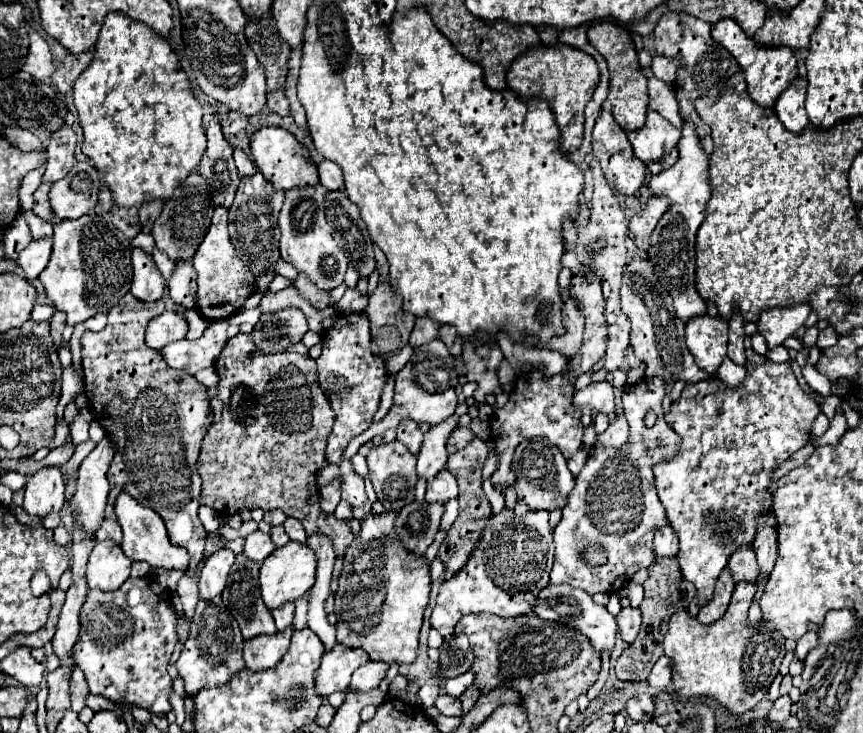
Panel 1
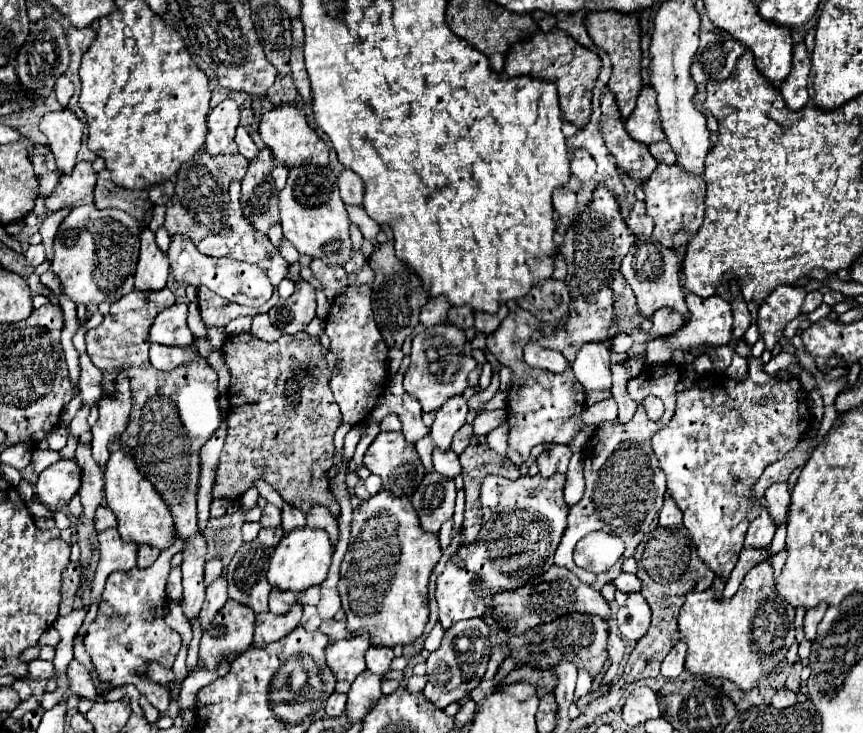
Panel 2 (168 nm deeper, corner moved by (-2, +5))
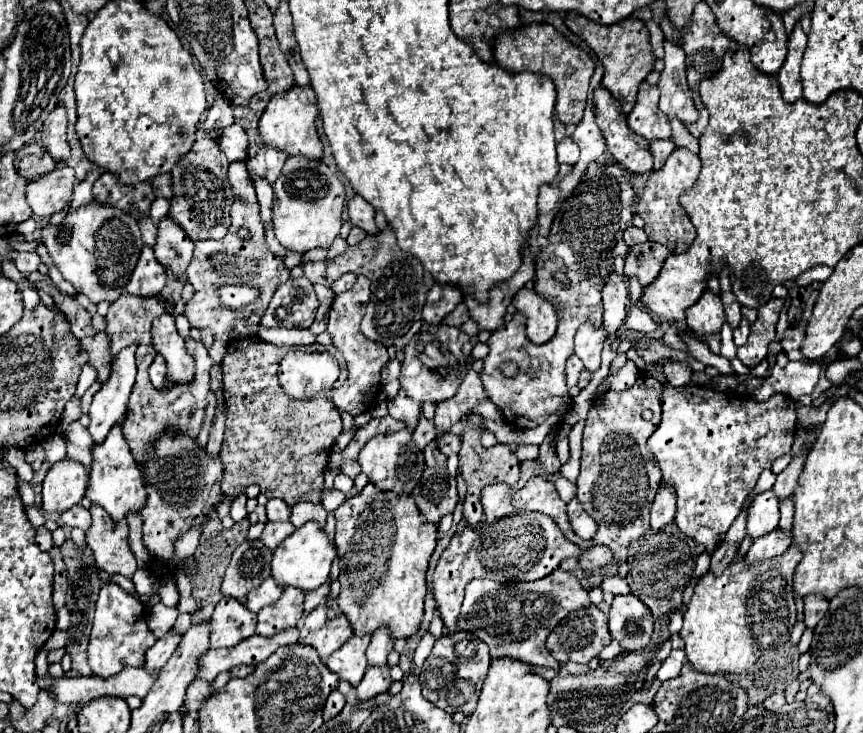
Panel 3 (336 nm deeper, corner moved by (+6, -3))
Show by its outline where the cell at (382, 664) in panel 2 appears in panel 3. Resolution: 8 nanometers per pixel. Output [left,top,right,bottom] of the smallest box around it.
[366,628,394,666]

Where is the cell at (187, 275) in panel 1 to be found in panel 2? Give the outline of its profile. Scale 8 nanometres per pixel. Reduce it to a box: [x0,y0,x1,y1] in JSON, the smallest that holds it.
[168,236,272,306]

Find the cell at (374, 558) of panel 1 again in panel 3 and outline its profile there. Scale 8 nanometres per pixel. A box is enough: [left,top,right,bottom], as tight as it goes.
[336,482,438,638]

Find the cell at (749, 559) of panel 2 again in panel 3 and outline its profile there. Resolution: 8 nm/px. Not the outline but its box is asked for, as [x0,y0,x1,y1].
[746,528,792,564]

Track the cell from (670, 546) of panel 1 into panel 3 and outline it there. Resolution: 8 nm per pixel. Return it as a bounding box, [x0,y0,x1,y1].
[650,484,676,528]

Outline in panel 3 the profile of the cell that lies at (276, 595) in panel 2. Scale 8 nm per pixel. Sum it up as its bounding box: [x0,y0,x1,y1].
[246,578,282,612]

